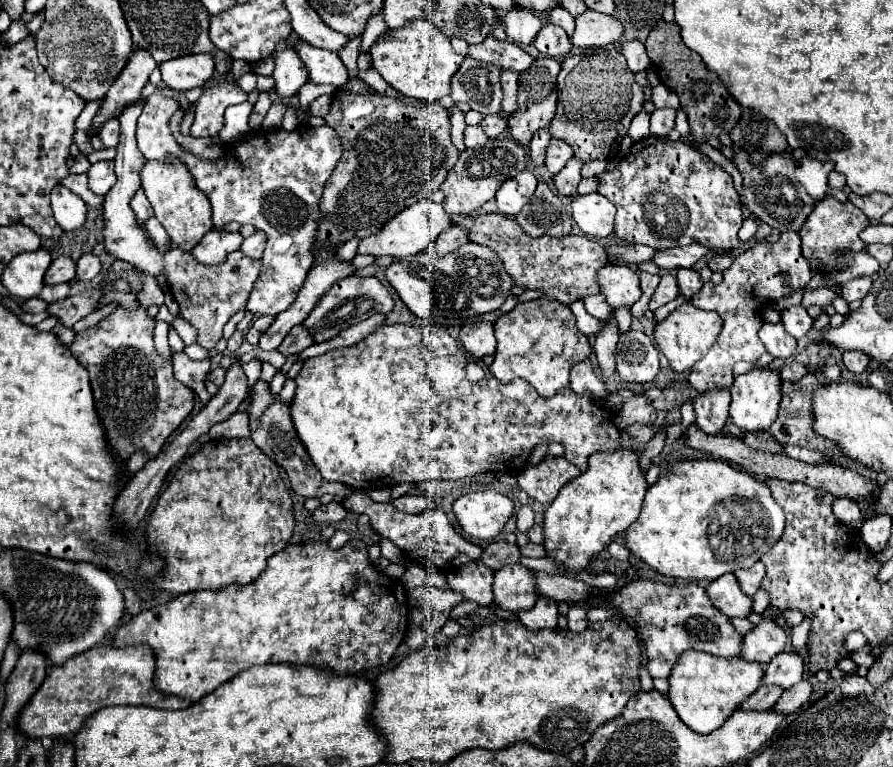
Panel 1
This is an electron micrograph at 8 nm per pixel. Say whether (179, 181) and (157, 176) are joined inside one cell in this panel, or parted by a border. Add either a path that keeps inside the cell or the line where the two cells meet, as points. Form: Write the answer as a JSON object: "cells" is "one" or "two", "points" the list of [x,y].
{"cells":"one","points":[[169,180]]}

